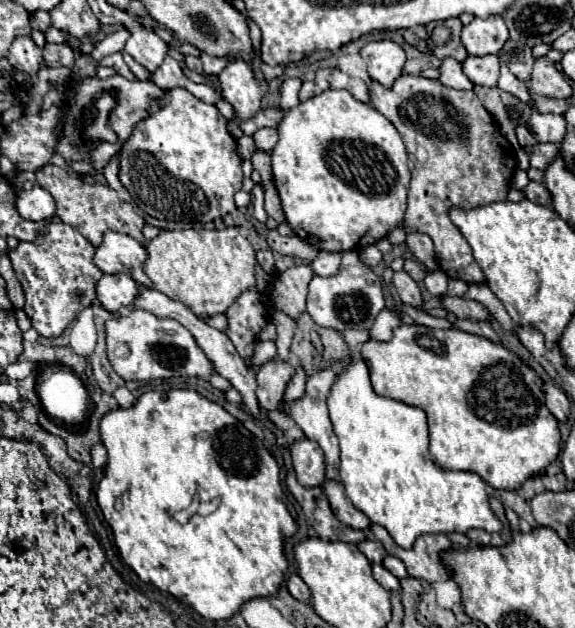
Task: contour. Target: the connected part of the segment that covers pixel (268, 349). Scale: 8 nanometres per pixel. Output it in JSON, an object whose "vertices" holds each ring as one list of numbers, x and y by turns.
{"vertices":[[259,342,255,346,255,352,253,352,253,362,251,362,251,370,257,370,261,364,273,360,277,356,277,346,275,342]]}

